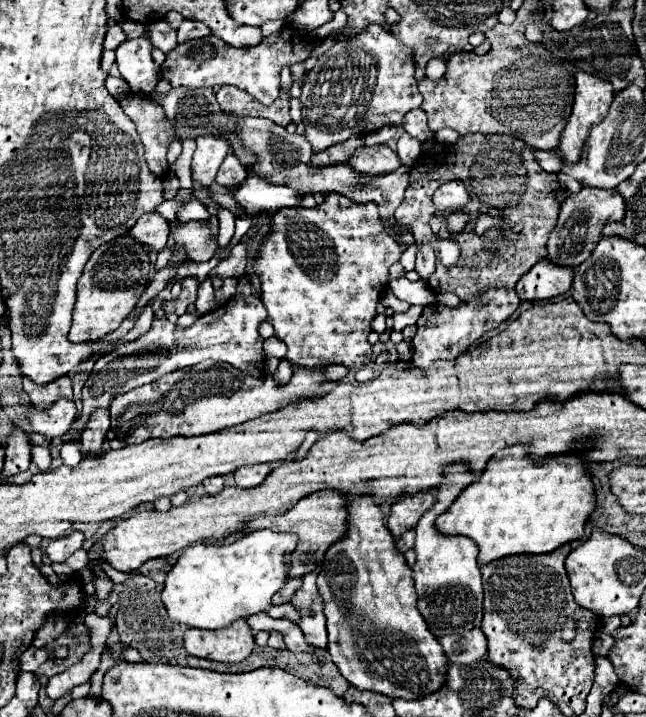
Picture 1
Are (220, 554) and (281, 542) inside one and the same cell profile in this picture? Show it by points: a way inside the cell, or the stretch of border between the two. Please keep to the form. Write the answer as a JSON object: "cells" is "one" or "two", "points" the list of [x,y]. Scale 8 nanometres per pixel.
{"cells":"one","points":[[222,552]]}

